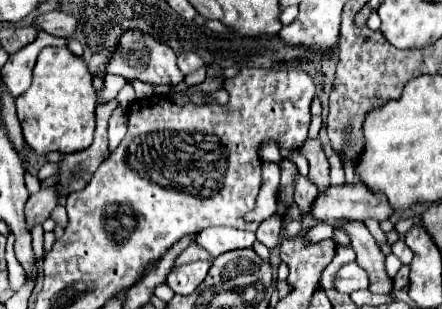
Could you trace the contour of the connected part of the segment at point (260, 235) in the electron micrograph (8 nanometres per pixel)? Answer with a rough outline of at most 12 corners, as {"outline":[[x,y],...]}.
{"outline":[[270,216],[256,230],[258,242],[278,246],[284,220]]}

